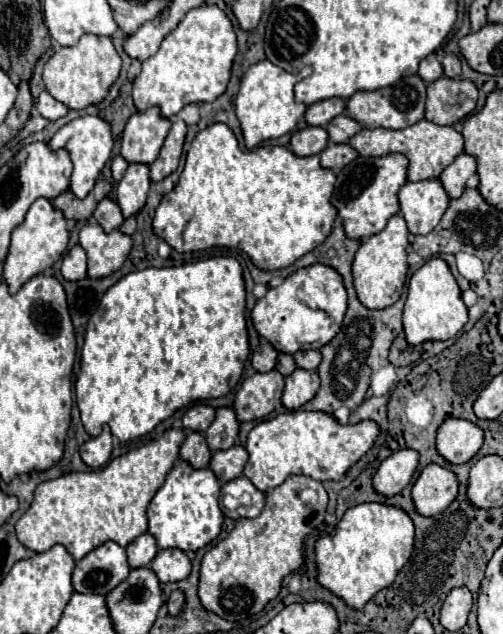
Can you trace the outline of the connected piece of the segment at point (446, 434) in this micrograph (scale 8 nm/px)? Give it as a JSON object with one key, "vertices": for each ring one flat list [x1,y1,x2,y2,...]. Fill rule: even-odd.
{"vertices":[[448,419,438,427,436,449,452,465,468,463,484,443,480,427,466,419]]}

